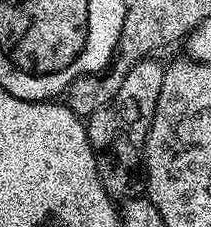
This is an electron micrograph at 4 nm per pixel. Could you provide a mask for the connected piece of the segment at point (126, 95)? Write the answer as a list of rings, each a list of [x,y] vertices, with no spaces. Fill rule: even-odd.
[[[149,56],[134,64],[134,68],[126,72],[126,80],[122,80],[118,92],[114,92],[114,100],[86,118],[90,148],[94,152],[102,188],[106,188],[114,200],[135,198],[143,195],[146,190],[144,145],[150,132],[156,101],[162,92],[166,69],[165,63],[160,63],[158,59],[159,57]]]

